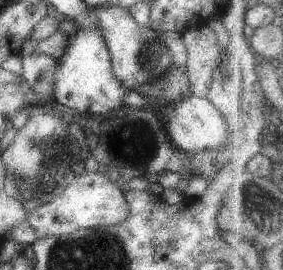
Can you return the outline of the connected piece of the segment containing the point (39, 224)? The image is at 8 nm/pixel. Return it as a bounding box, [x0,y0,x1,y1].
[26,171,130,238]

